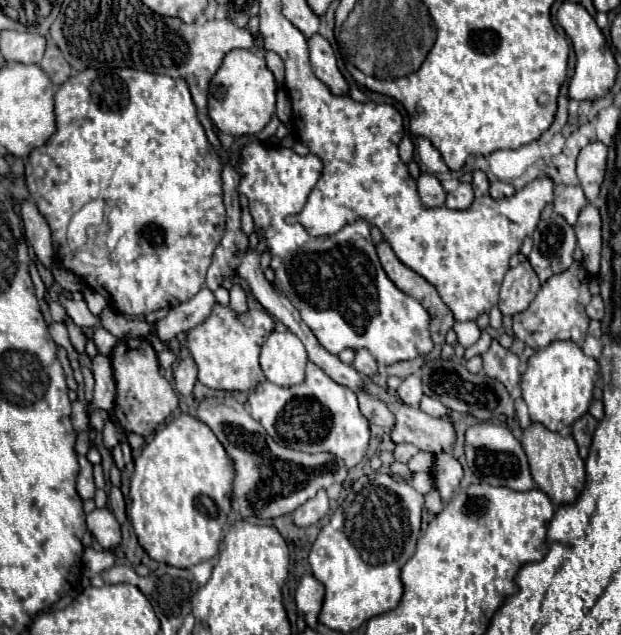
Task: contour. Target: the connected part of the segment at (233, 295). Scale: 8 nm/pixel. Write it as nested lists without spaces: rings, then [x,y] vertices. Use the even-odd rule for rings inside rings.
[[[232,285],[232,289],[230,289],[230,307],[238,313],[244,313],[248,309],[246,291],[240,285]]]

